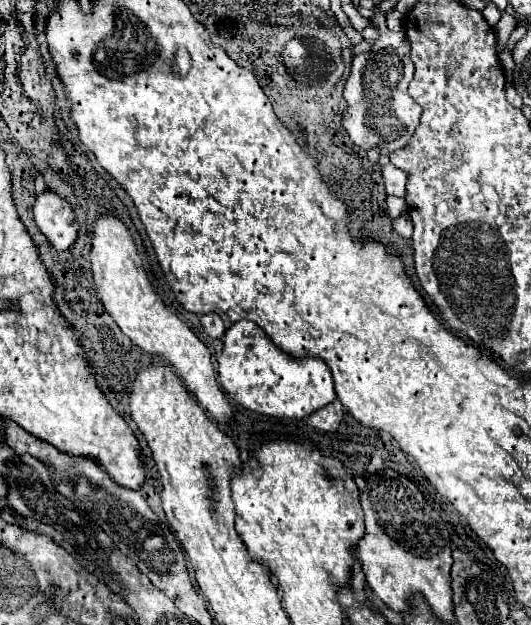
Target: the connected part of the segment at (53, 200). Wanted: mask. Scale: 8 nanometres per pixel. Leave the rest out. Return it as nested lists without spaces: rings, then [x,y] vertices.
[[[44,190],[36,196],[34,222],[56,250],[68,250],[80,228],[72,206],[52,190]]]

